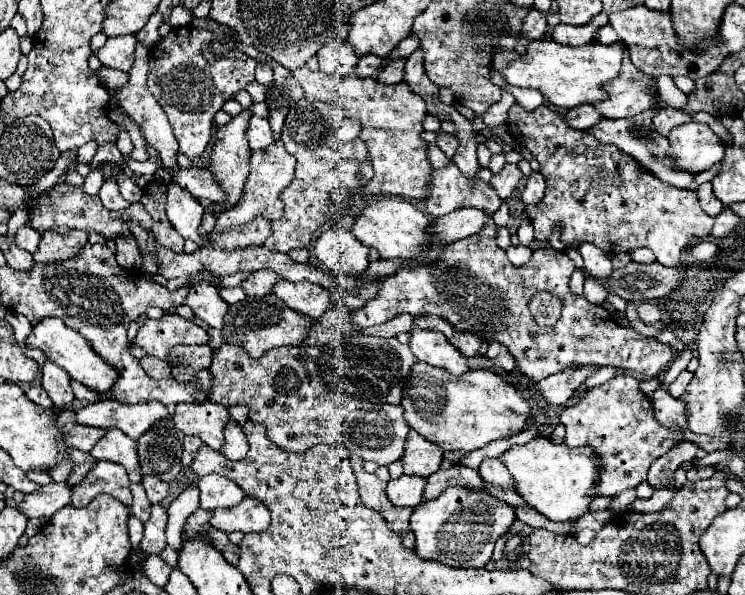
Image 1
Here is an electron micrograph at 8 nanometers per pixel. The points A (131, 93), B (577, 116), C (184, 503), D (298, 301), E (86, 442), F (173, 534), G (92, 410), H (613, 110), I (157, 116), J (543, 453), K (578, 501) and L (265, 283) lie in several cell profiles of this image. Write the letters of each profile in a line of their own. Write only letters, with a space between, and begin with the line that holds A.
A I
B
C F
D
E
G
H
J K
L

